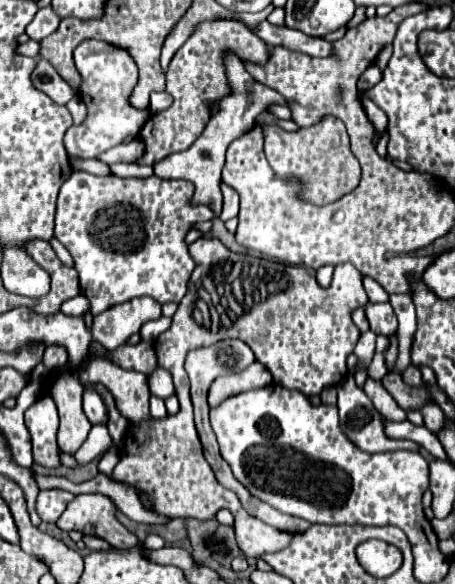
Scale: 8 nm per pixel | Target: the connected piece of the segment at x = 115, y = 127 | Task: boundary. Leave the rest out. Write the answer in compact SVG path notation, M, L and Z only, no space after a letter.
M84 41L74 50L73 59L78 73L82 75L78 97L86 103L88 117L82 125L74 125L66 131L64 145L70 157L96 159L96 155L120 145L128 135L138 135L150 113L138 111L128 103L138 81L138 69L124 49L116 49L102 41Z

